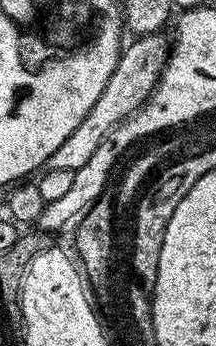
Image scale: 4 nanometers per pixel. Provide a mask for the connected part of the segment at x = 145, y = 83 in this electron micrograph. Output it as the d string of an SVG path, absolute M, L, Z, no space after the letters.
M160 31L141 34L123 48L117 65L105 84L104 91L93 104L92 110L81 121L80 127L76 127L76 131L72 131L72 135L68 135L68 139L64 139L64 143L60 143L56 151L52 151L52 155L46 161L46 169L75 173L80 167L84 167L84 163L92 159L96 147L100 147L102 140L114 130L114 127L126 120L148 98L157 85L157 78L169 57L170 41L163 35Z

